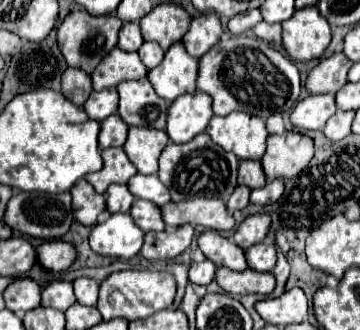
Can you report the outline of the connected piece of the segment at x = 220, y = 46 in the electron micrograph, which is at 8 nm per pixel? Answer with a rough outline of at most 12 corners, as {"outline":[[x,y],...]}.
{"outline":[[222,38],[200,58],[216,116],[294,108],[296,64],[268,42]]}

